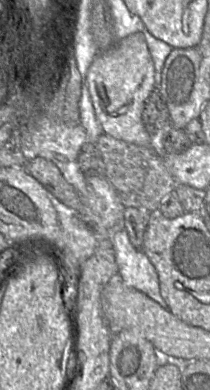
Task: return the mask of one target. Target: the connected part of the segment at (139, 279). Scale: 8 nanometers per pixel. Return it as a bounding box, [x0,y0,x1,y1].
[109,227,167,308]

